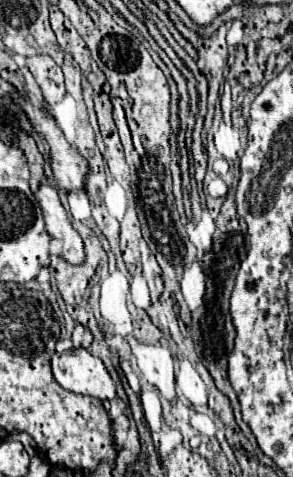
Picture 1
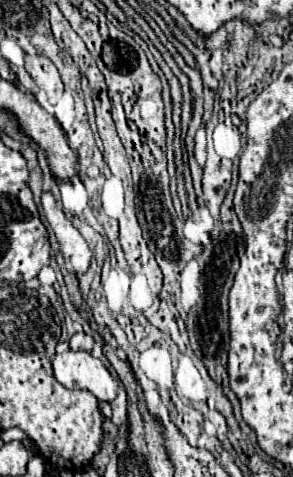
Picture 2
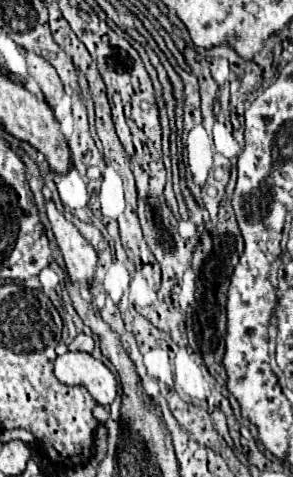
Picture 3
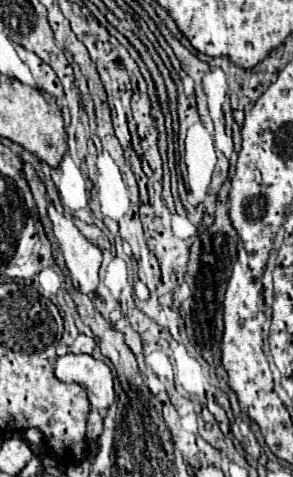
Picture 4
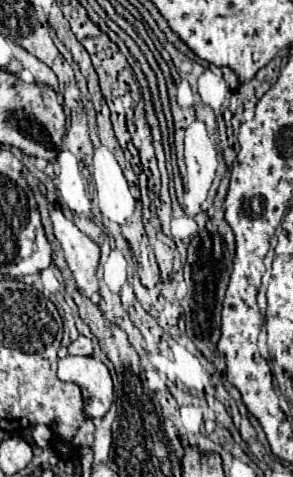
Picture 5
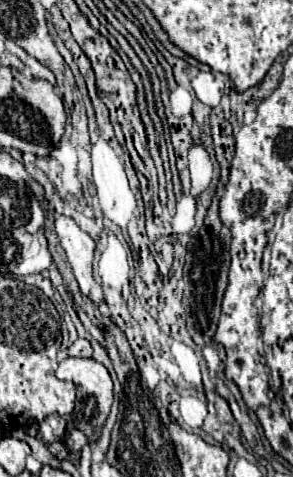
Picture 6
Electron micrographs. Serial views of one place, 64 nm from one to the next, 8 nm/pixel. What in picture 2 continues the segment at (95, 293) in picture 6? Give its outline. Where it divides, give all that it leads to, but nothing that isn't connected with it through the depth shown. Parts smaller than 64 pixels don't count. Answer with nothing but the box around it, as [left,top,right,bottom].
[42,192,92,274]

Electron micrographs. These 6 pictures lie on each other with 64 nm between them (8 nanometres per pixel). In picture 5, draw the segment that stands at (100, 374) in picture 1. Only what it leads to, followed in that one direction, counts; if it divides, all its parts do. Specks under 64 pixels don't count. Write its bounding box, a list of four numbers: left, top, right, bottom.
[58,356,114,422]

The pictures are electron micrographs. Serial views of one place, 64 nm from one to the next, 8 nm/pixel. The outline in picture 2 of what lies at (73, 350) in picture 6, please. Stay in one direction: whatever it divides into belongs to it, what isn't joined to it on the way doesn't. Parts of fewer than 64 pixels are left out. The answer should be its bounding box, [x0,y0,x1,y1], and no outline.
[70,330,94,352]

